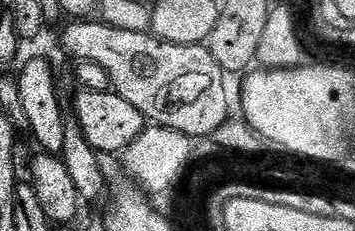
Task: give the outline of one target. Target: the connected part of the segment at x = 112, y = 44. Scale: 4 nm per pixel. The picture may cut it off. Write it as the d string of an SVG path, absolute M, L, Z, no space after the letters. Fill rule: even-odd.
M75 19L67 23L69 25L66 27L63 33L63 45L66 51L71 56L75 57L74 60L93 61L95 63L100 63L101 67L105 67L107 74L110 77L112 90L121 95L123 99L128 100L133 106L137 107L137 109L143 113L144 118L147 118L154 124L162 125L163 128L177 130L177 132L185 134L187 137L192 139L198 139L198 137L210 138L211 136L214 136L216 129L221 127L224 122L230 118L231 113L229 113L229 93L225 83L225 80L227 80L227 75L223 72L223 68L219 63L217 63L215 58L213 58L212 53L208 51L204 44L171 44L168 41L163 41L152 35L150 32L144 30L115 28L102 20L91 20L95 19Z

